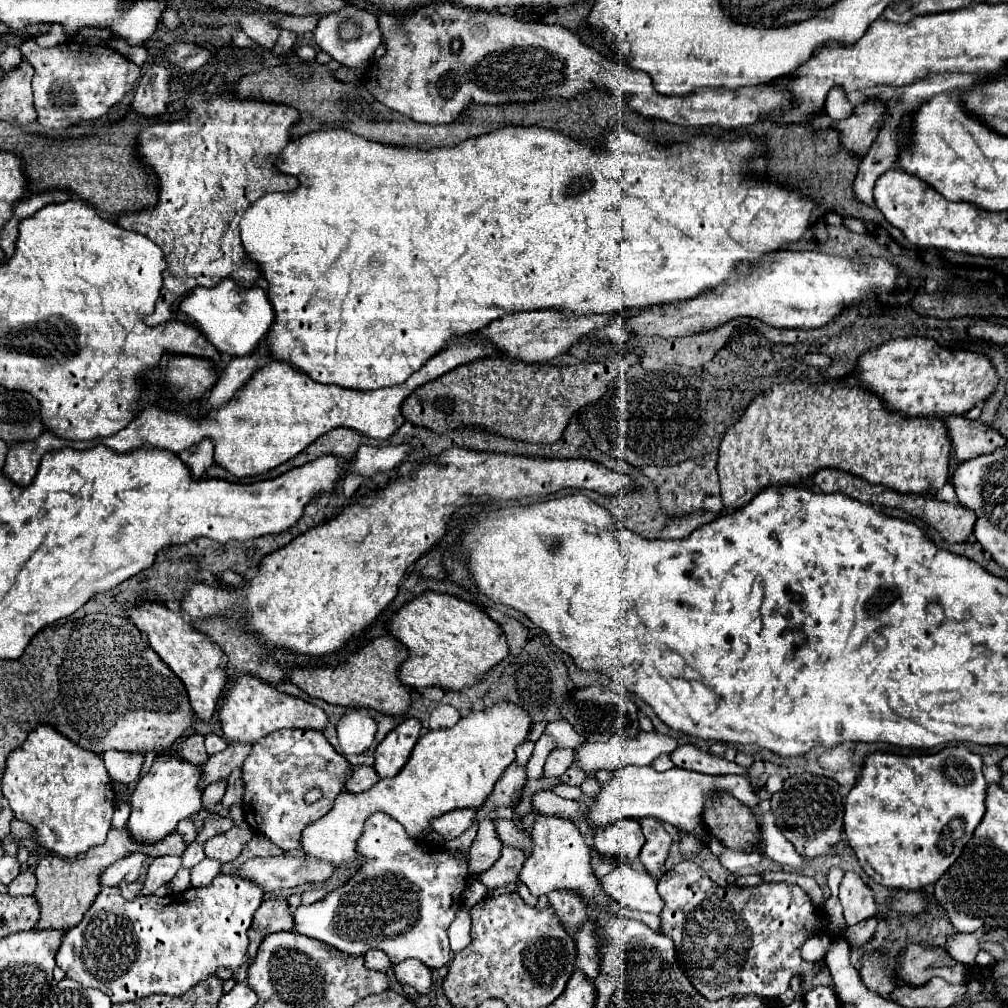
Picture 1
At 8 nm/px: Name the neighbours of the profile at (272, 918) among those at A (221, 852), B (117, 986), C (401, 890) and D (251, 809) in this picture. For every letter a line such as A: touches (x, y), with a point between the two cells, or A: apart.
A: apart
B: touches (249, 928)
C: touches (293, 920)
D: apart

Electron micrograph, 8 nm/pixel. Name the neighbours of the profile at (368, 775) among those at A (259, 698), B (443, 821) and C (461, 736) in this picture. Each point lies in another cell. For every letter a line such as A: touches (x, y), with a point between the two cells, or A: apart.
A: apart
B: apart
C: touches (363, 791)

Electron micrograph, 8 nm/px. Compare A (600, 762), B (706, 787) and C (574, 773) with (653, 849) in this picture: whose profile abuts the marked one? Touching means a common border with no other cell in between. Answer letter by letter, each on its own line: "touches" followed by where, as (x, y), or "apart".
A: apart
B: touches (651, 817)
C: apart

